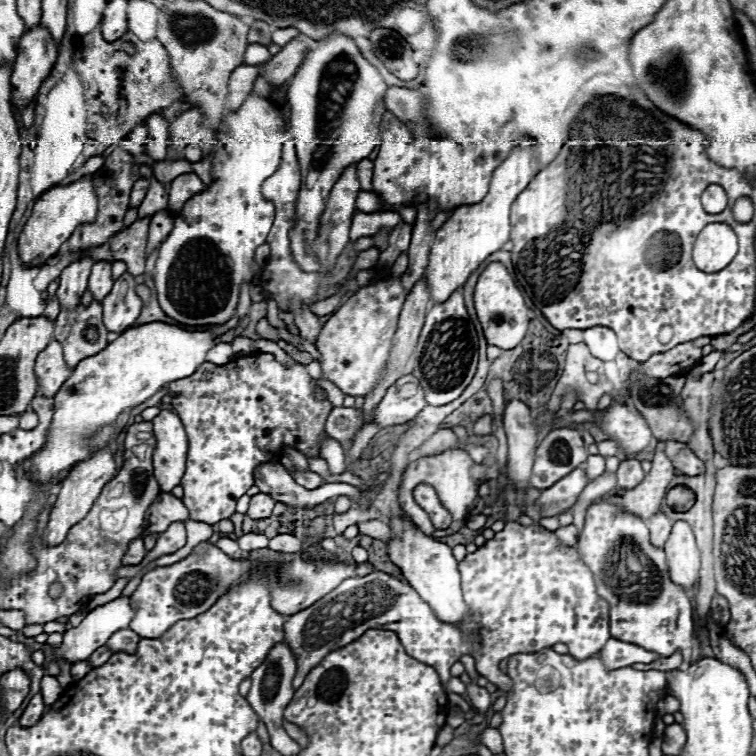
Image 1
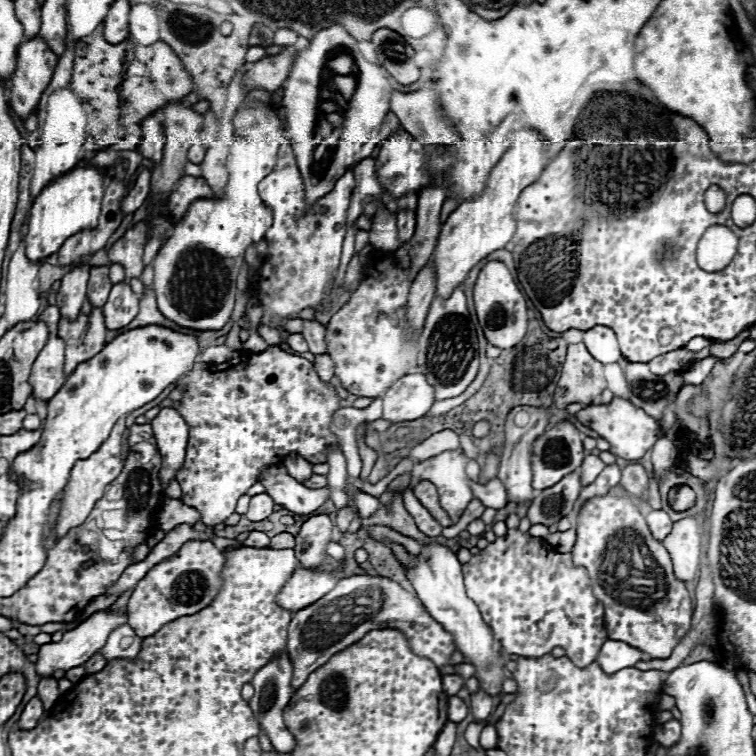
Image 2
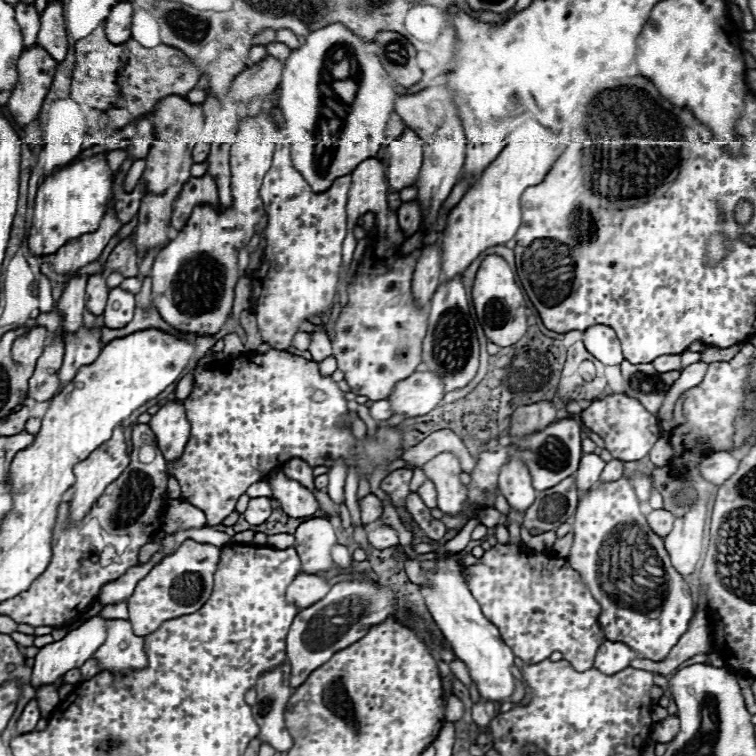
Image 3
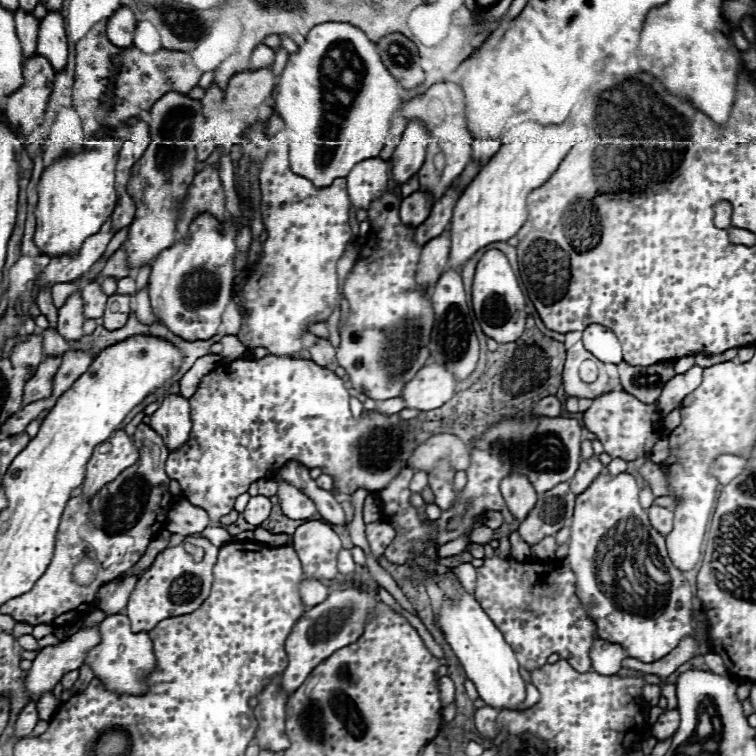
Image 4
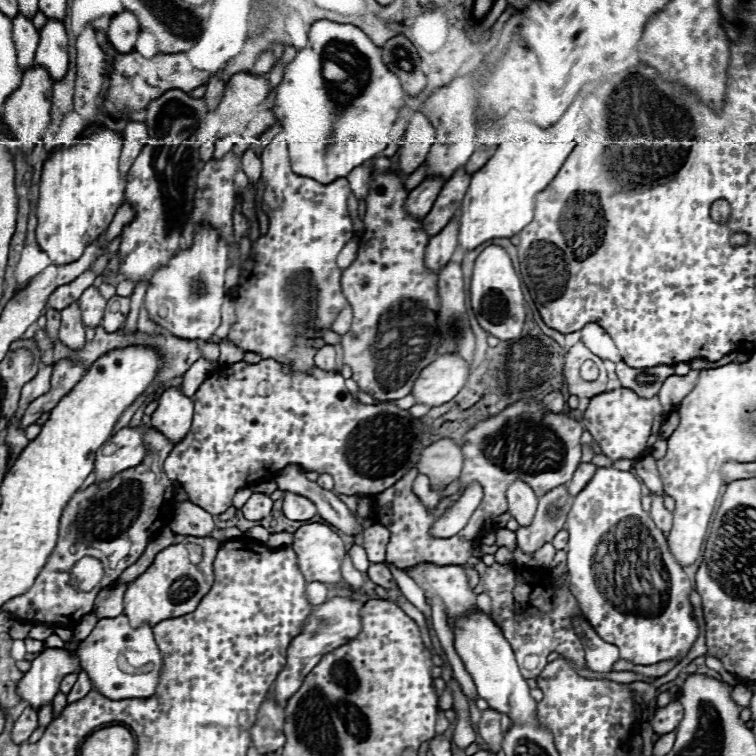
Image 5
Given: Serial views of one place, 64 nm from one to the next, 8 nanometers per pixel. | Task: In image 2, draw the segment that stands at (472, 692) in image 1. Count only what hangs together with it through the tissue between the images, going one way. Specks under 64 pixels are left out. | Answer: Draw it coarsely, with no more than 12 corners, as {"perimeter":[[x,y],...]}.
{"perimeter":[[484,690],[472,694],[470,712],[476,720],[488,720],[494,700]]}

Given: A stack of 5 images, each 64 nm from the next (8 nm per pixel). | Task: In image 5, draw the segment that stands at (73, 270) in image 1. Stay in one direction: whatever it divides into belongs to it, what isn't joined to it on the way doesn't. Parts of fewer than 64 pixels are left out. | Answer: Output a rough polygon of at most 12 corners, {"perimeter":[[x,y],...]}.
{"perimeter":[[78,302],[60,310],[58,338],[66,346],[84,346]]}

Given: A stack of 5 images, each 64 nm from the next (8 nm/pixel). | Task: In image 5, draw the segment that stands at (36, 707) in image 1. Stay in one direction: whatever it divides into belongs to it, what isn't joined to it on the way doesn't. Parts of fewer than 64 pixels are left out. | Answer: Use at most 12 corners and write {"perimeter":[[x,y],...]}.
{"perimeter":[[36,710],[20,714],[12,728],[16,744],[26,742],[38,726]]}

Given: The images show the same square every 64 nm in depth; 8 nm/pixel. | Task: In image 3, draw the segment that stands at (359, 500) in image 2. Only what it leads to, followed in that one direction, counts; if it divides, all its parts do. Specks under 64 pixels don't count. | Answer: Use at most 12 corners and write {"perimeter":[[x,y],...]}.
{"perimeter":[[374,494],[360,500],[362,524],[382,516],[382,504]]}

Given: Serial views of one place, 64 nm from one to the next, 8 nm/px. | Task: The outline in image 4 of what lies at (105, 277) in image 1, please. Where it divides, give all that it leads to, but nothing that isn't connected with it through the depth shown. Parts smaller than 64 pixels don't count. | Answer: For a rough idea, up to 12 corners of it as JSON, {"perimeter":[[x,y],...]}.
{"perimeter":[[92,280],[84,286],[84,316],[100,318],[108,296],[102,284]]}

